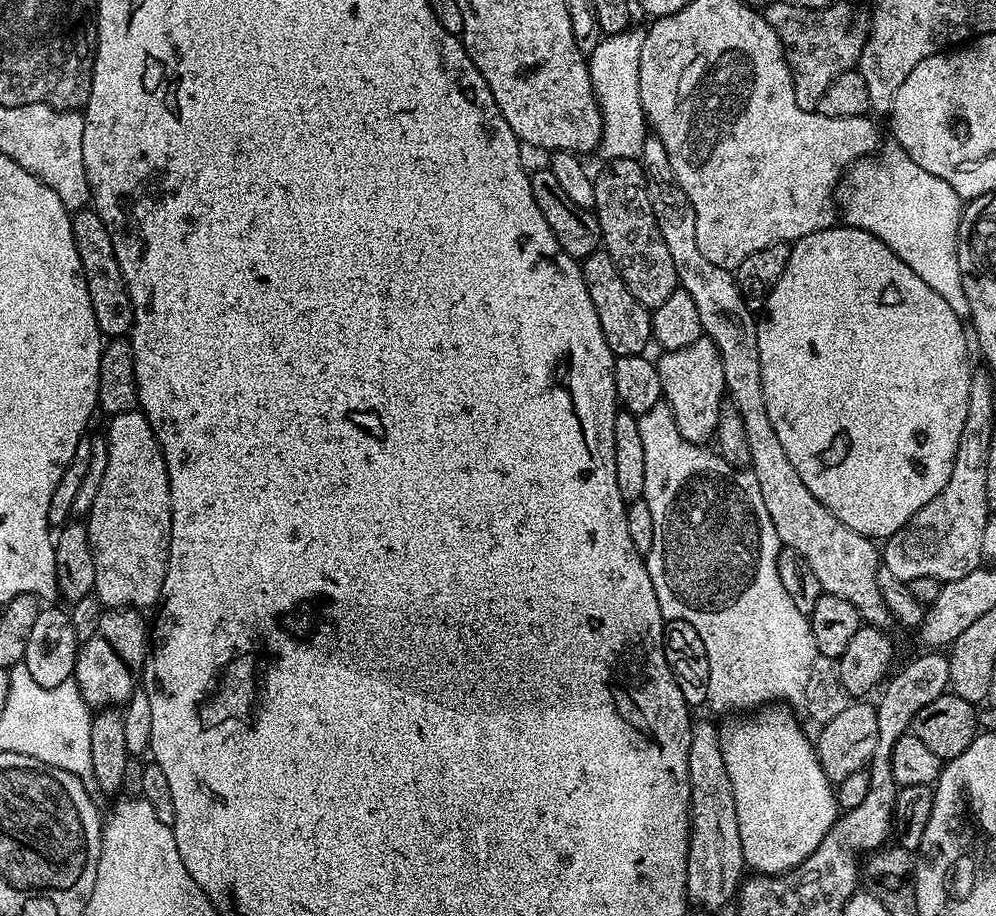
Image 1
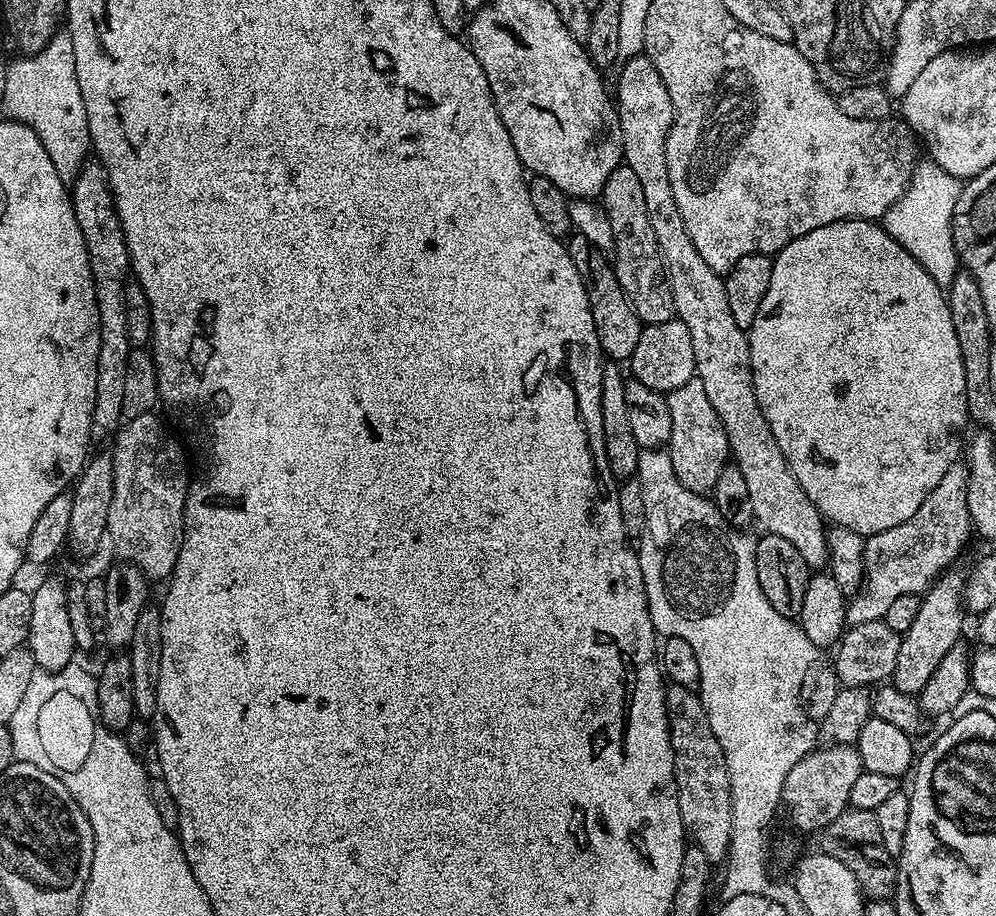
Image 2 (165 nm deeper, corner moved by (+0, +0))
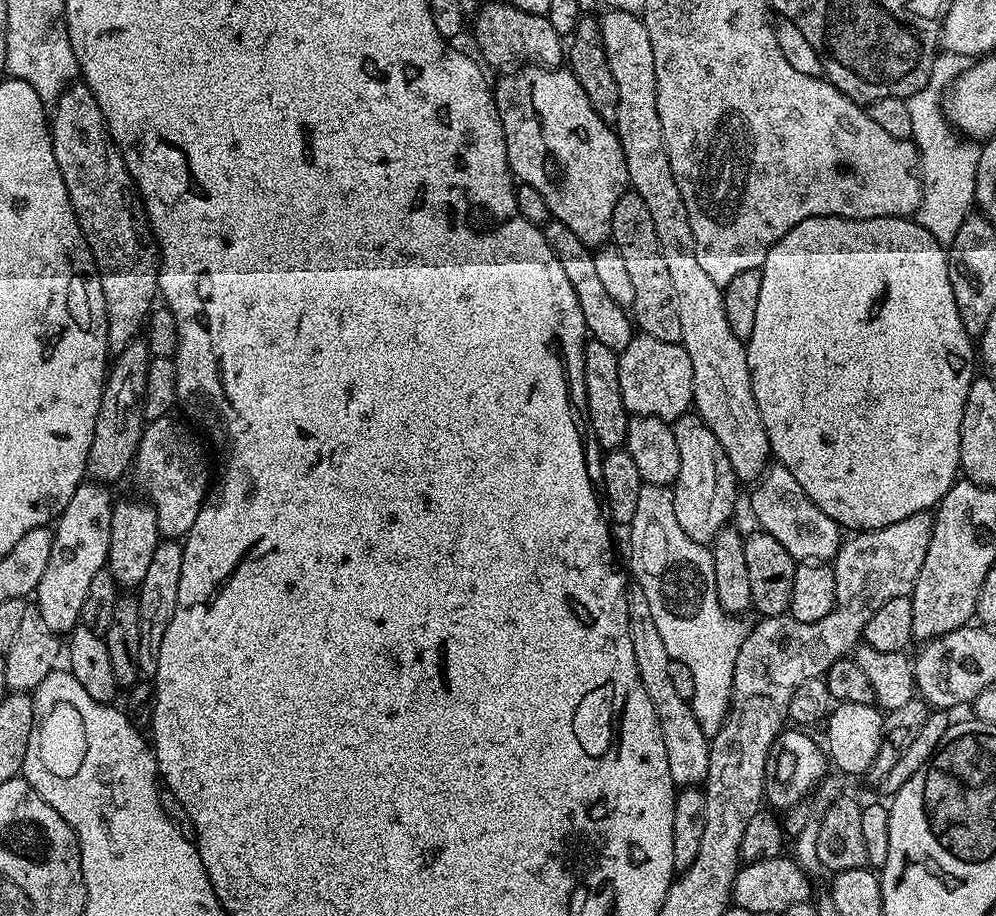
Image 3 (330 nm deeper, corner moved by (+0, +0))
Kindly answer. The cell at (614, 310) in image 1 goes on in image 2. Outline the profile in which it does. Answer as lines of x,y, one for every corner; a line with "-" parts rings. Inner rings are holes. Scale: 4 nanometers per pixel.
579,234
569,235
566,247
570,262
574,262
574,270
578,270
578,278
582,278
582,286
586,286
586,298
590,302
594,330
598,330
601,352
612,362
631,361
634,349
638,347
642,325
618,282
613,261
602,250
598,250
590,238
582,238

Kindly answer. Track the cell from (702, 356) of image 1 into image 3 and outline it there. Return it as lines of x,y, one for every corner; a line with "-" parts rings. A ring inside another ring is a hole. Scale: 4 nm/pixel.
682,415
671,427
677,438
681,459
672,494
674,514
678,518
678,526
682,526
687,536
694,538
694,542
707,545
731,521
728,519
736,508
736,472
730,466
730,458
726,458
718,438
714,438
699,415

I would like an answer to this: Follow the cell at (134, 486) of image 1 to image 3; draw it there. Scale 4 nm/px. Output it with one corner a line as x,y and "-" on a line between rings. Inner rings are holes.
166,415
145,423
144,433
136,451
134,476
136,472
136,480
140,483
141,490
145,492
141,493
156,511
161,537
183,538
194,526
194,518
198,518
200,508
210,491
210,476
208,480
208,464
204,461
204,452
200,449
199,442
178,421
172,419
171,415

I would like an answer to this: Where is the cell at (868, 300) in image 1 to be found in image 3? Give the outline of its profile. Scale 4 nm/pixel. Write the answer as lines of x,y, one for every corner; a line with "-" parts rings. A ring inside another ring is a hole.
837,214
806,218
806,222
798,222
798,226
787,232
766,254
766,262
760,269
762,291
758,297
758,314
754,317
754,334
750,334
746,342
748,369
754,402
758,402
758,414
762,414
771,455
798,478
798,486
802,486
814,506
830,514
841,529
875,530
935,509
956,483
960,467
962,410
978,372
978,352
973,337
966,334
962,318
958,316
945,245
939,244
930,230
923,228
915,218
895,214
848,218
852,220
845,224
842,217

